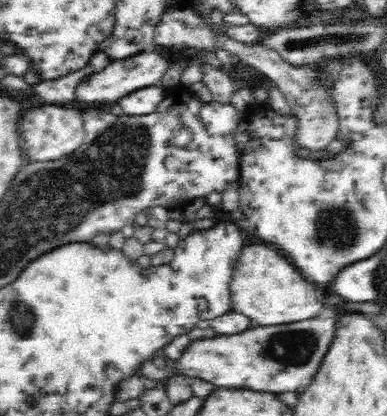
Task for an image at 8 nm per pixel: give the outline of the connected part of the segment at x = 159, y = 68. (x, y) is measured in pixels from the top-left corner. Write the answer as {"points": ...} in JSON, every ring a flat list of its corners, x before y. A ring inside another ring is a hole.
{"points":[[152,48,124,60,111,62,102,73,96,73,90,79,84,79,80,83,75,92,75,99,82,101,82,103,94,103,94,101,108,101,108,103,114,101,117,103,134,91,157,86,171,63,162,53,158,53]]}

